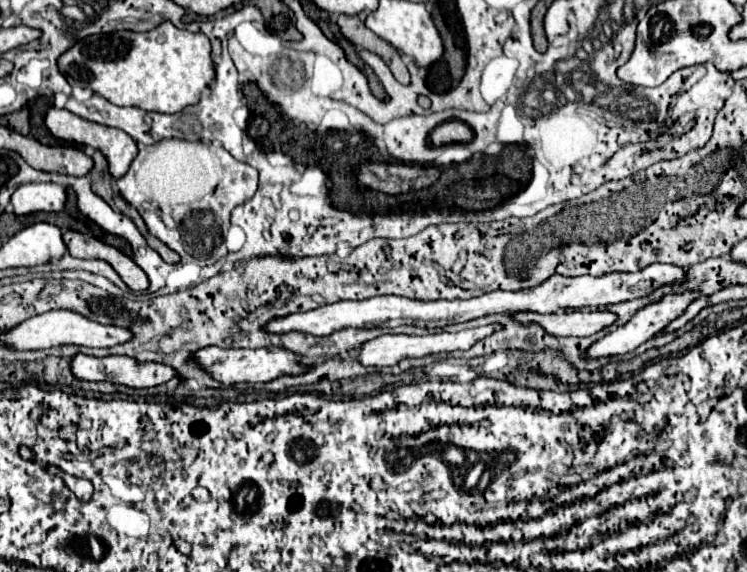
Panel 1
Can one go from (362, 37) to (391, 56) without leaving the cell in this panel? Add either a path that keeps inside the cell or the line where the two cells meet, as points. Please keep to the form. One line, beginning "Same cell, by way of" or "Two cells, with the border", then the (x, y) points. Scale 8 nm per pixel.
Same cell, by way of (377, 43)

